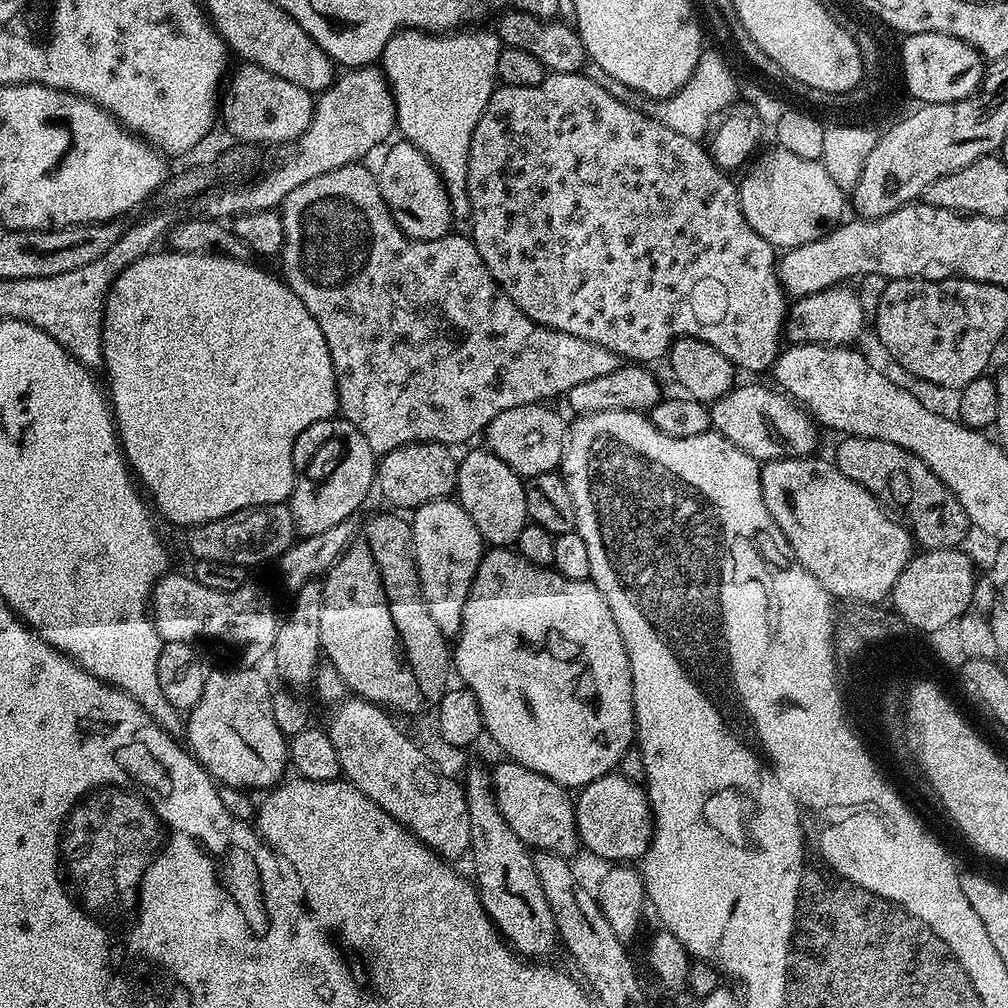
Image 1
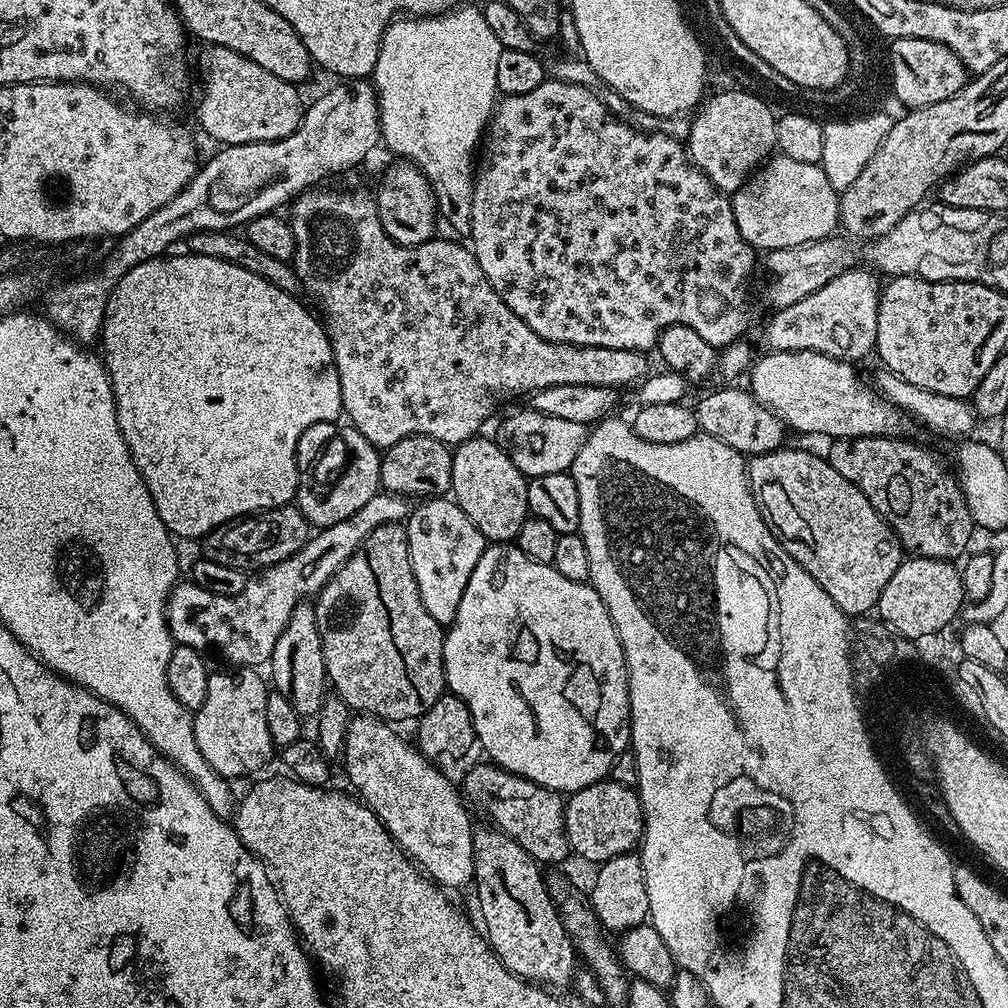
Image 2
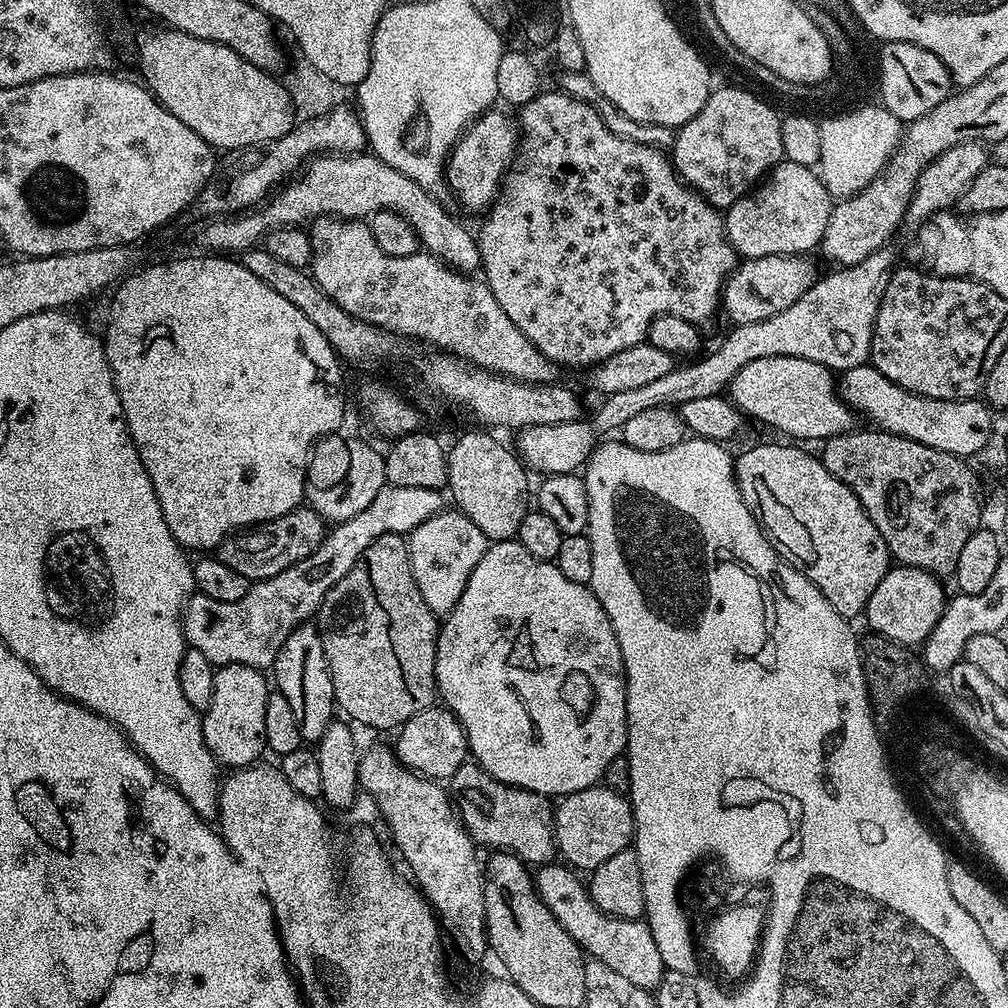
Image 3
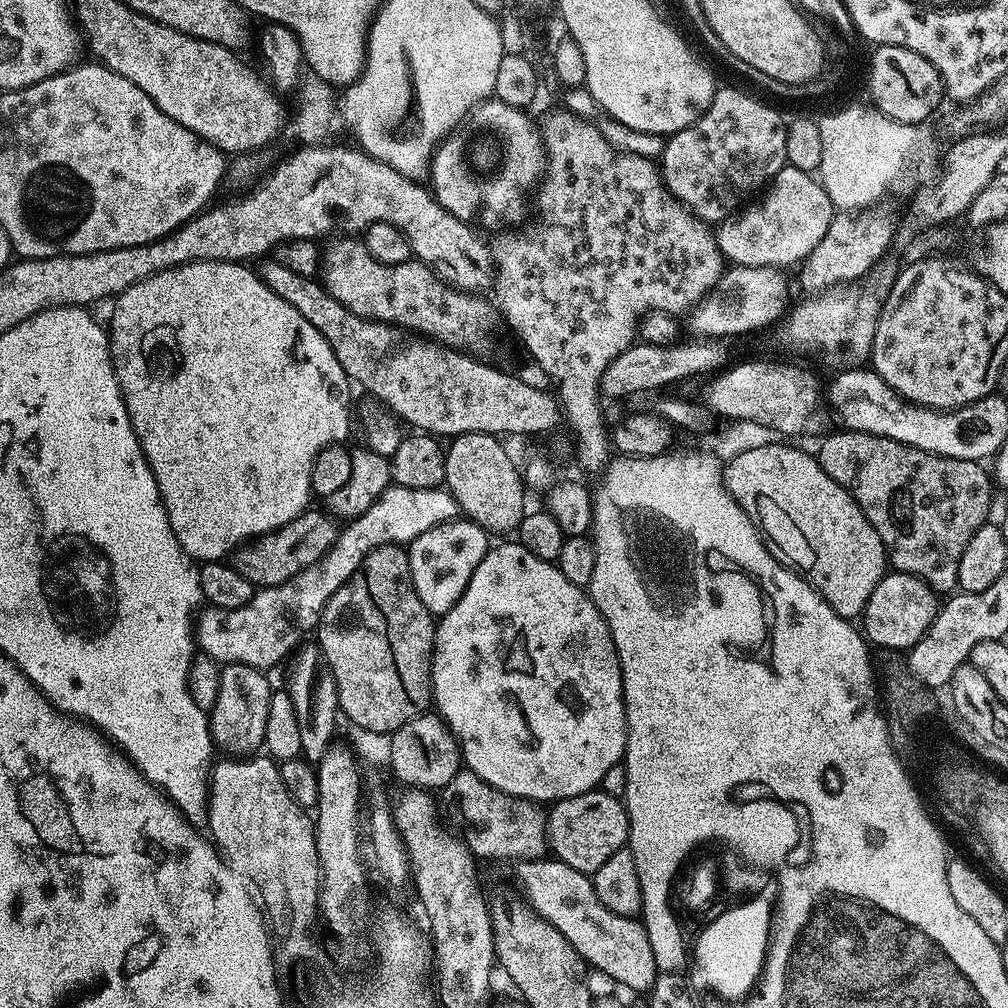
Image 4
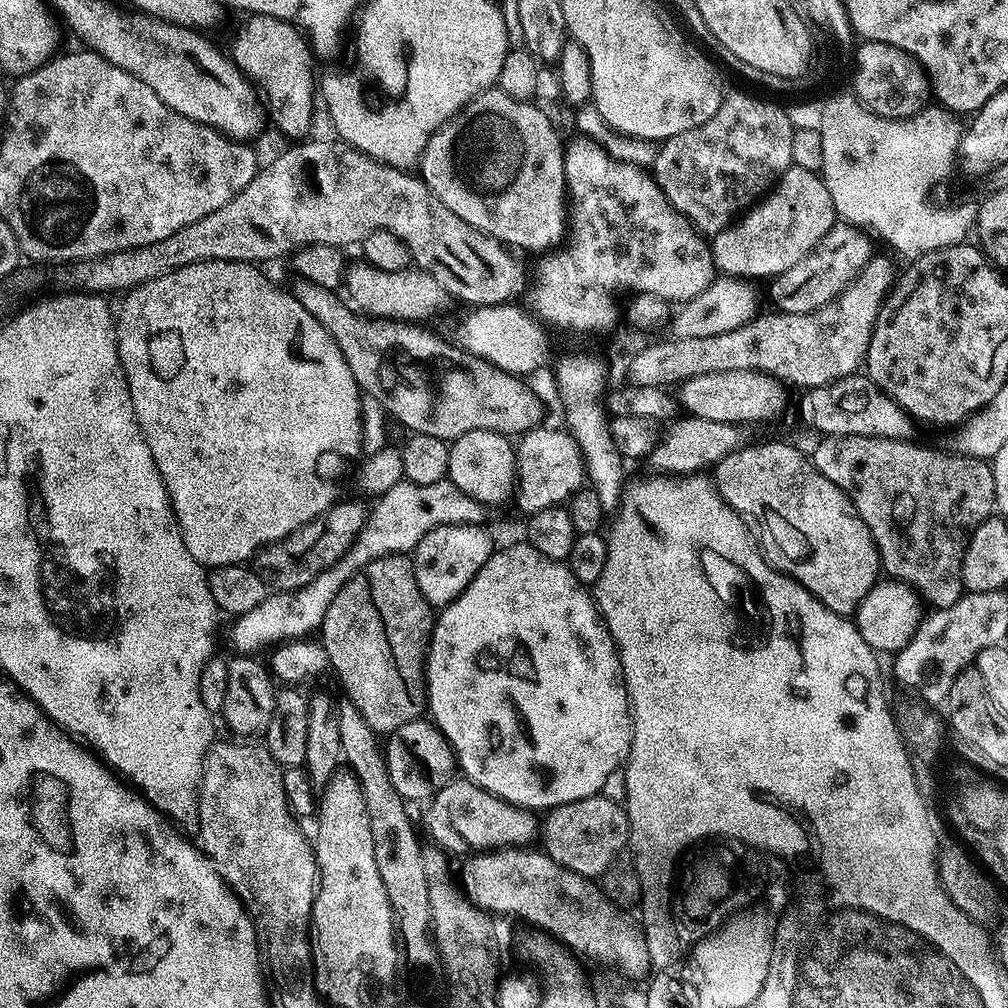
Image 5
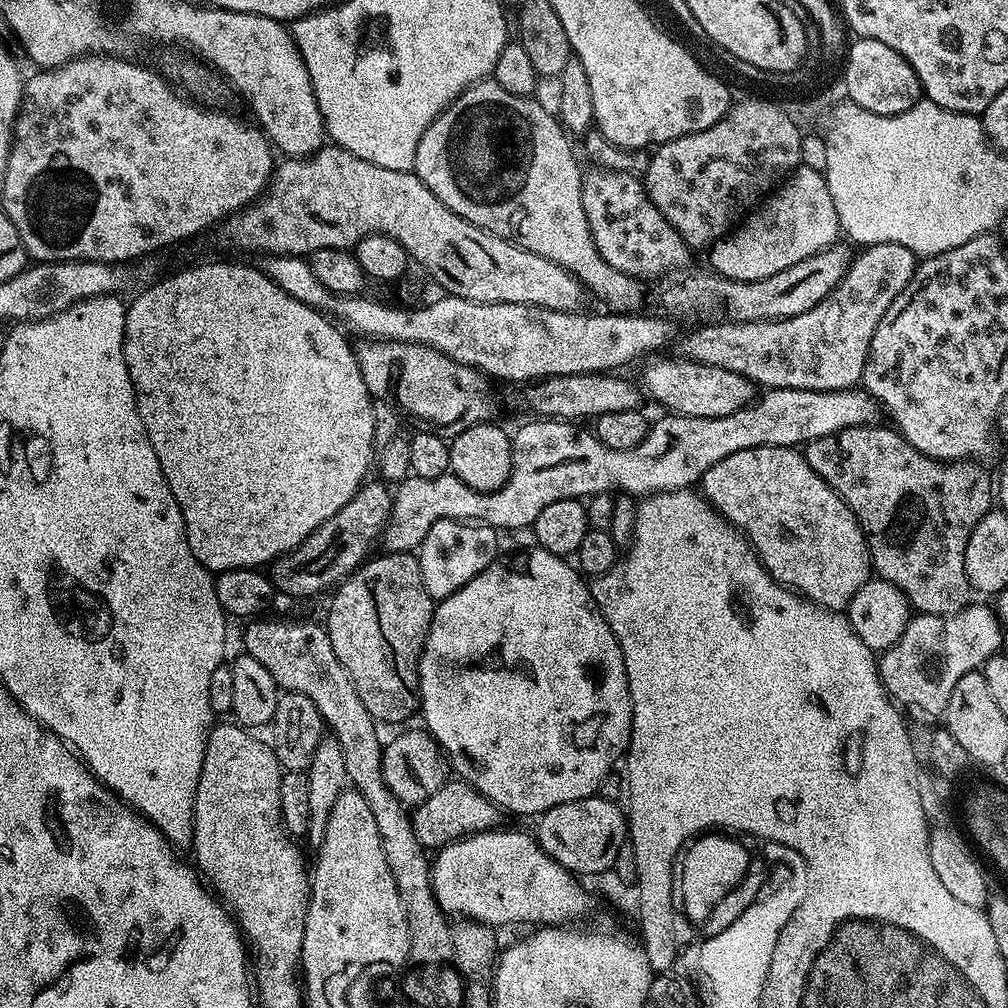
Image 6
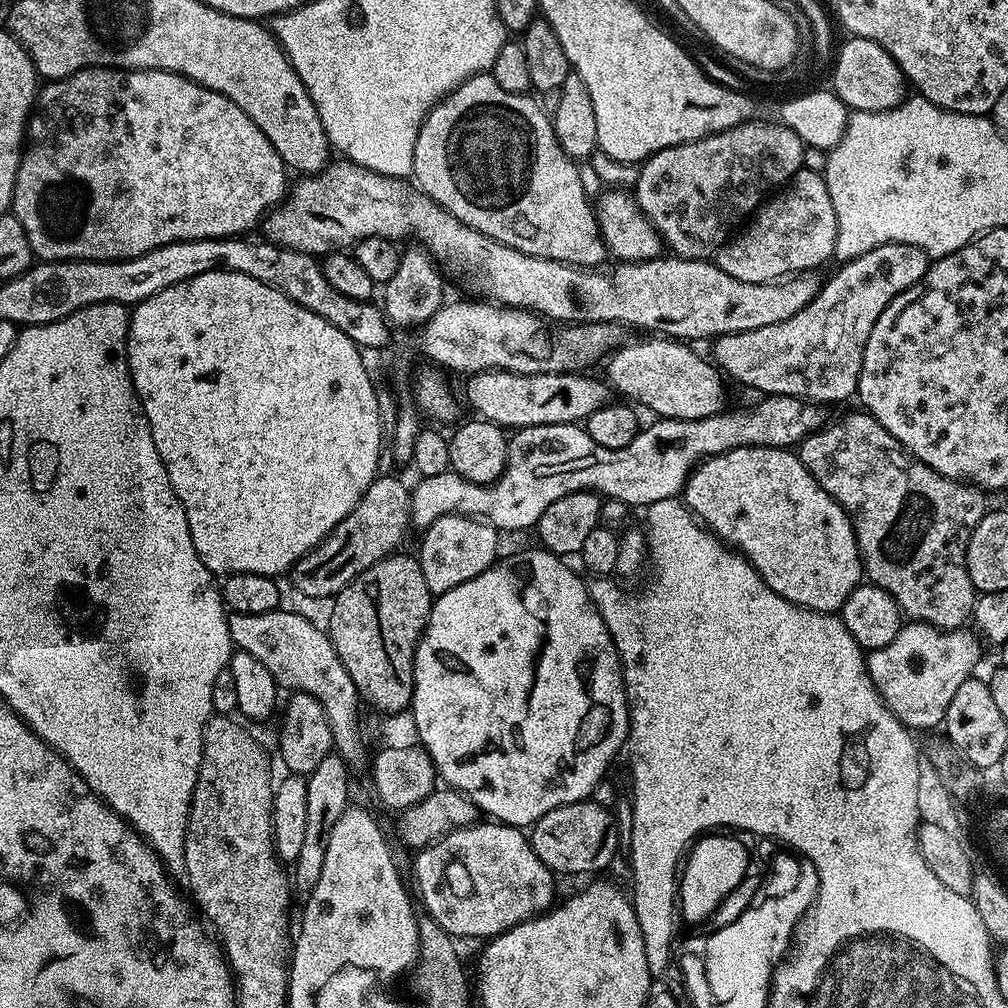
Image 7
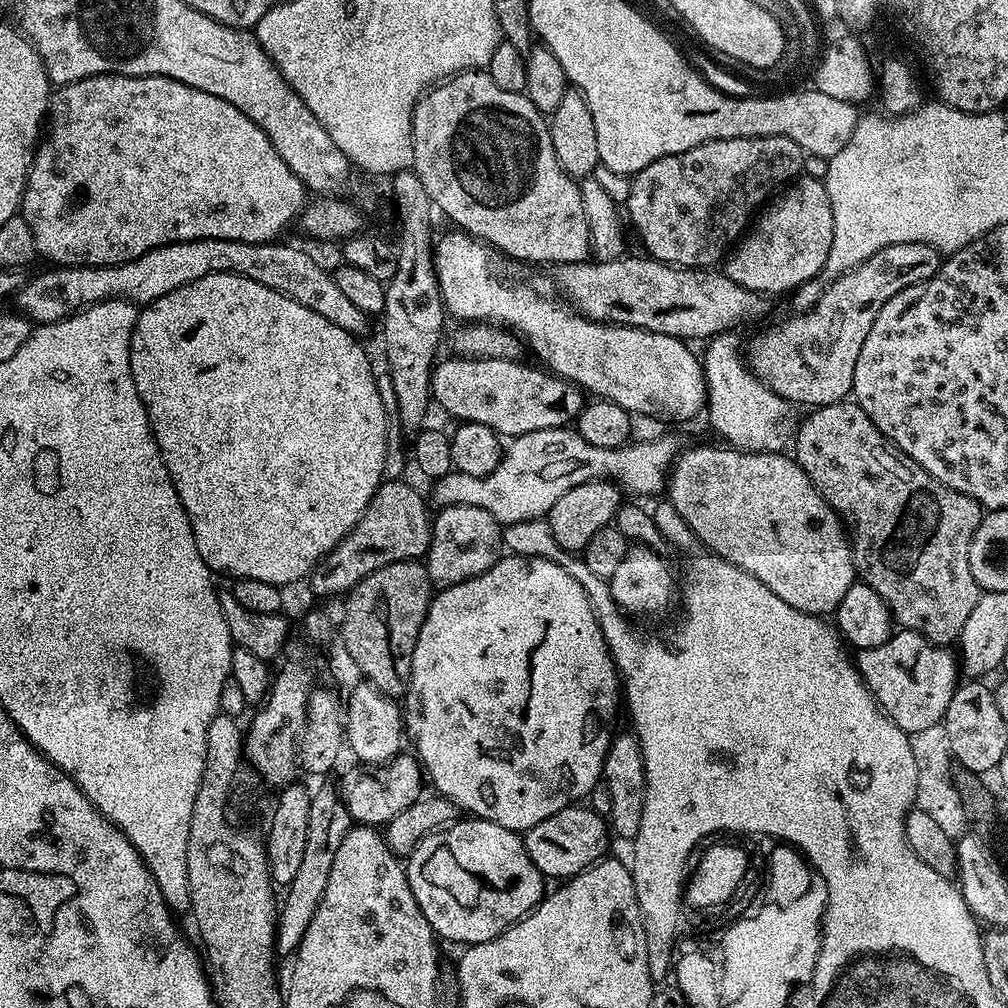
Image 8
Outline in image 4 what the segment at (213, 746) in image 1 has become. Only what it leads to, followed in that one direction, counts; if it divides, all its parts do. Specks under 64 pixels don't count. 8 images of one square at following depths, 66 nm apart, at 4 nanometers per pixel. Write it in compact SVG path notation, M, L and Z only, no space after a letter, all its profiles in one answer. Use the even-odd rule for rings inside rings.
M226 664L220 669L222 674L222 690L218 690L218 702L214 702L210 713L210 727L213 741L224 748L229 748L232 754L248 754L259 749L264 742L266 730L266 718L270 714L270 698L272 697L273 685L268 685L268 680L263 671L246 664Z

